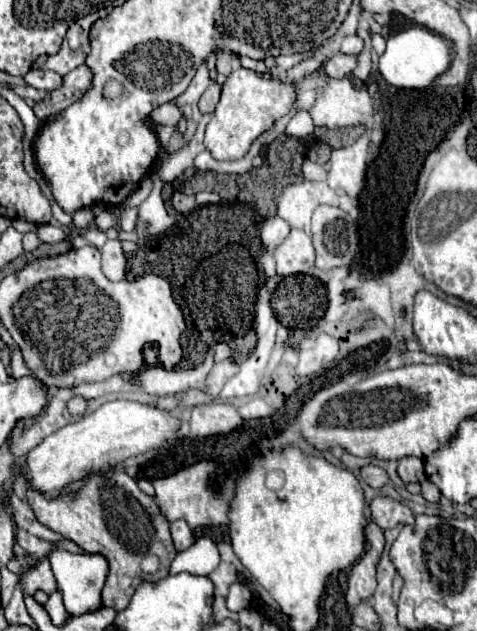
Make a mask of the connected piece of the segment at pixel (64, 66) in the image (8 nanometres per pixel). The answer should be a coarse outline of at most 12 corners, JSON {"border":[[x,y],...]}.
{"border":[[67,40],[43,68],[57,74],[84,64],[87,51],[73,52]]}

